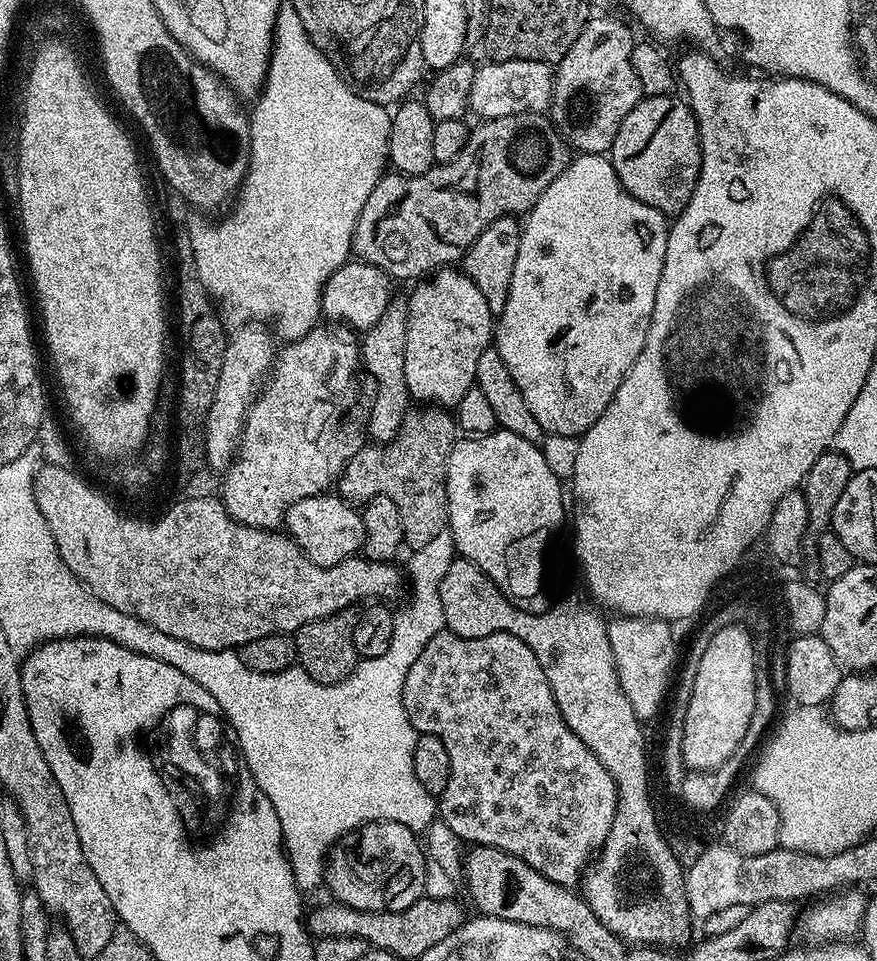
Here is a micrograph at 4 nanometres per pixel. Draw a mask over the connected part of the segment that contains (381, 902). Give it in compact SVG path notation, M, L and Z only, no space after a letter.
M377 820L374 824L361 824L332 849L326 861L326 888L332 891L333 901L351 908L367 912L402 912L414 906L414 902L425 899L427 864L426 852L417 833L396 820Z

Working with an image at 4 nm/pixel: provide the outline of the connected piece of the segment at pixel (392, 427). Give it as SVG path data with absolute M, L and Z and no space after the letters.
M389 303L387 310L378 318L374 327L369 328L362 338L362 368L372 379L372 405L366 408L366 432L377 445L383 446L392 441L400 432L404 417L410 411L410 397L404 367L406 366L406 322L407 303Z

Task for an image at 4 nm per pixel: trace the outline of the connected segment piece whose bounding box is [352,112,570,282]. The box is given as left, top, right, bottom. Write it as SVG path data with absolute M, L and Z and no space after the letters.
M523 112L520 116L484 120L477 128L475 125L471 129L462 154L458 154L454 162L435 163L420 176L381 176L374 190L370 190L370 198L366 198L362 214L358 214L358 222L352 235L353 253L364 263L381 268L385 276L393 281L416 282L427 278L437 268L455 265L478 238L478 234L482 234L482 230L490 226L490 222L503 216L531 212L546 186L550 186L550 182L554 182L554 178L558 178L558 174L562 174L569 163L568 141L560 135L560 131L547 115Z

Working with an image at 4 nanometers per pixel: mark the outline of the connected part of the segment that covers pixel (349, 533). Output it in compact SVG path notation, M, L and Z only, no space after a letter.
M336 494L311 496L291 504L286 517L286 532L314 563L323 568L353 559L363 549L365 541L363 515Z

